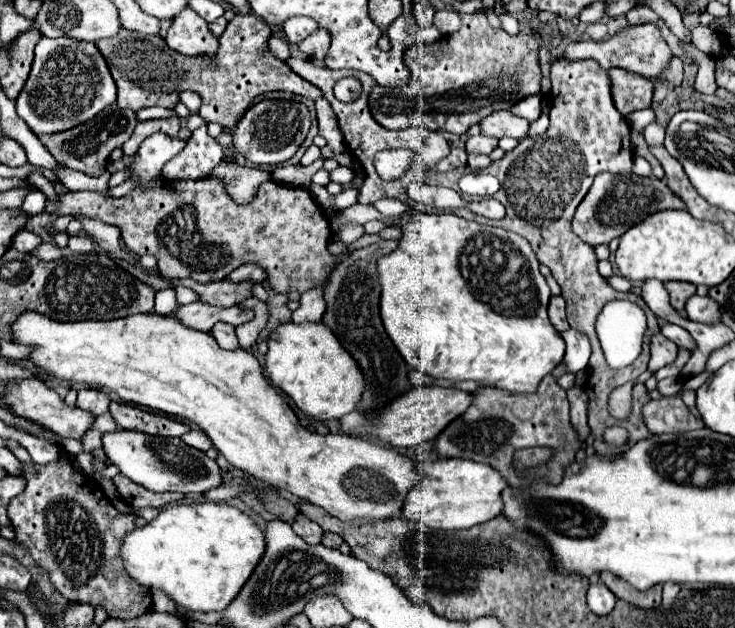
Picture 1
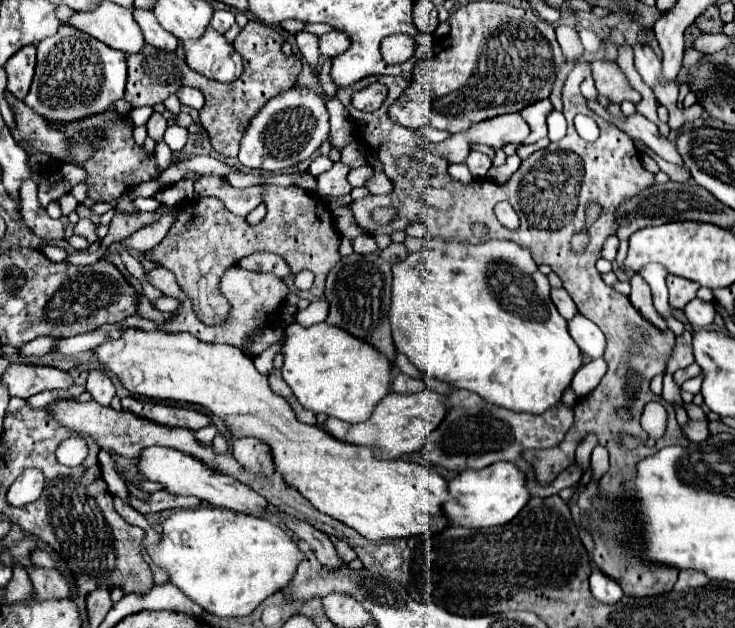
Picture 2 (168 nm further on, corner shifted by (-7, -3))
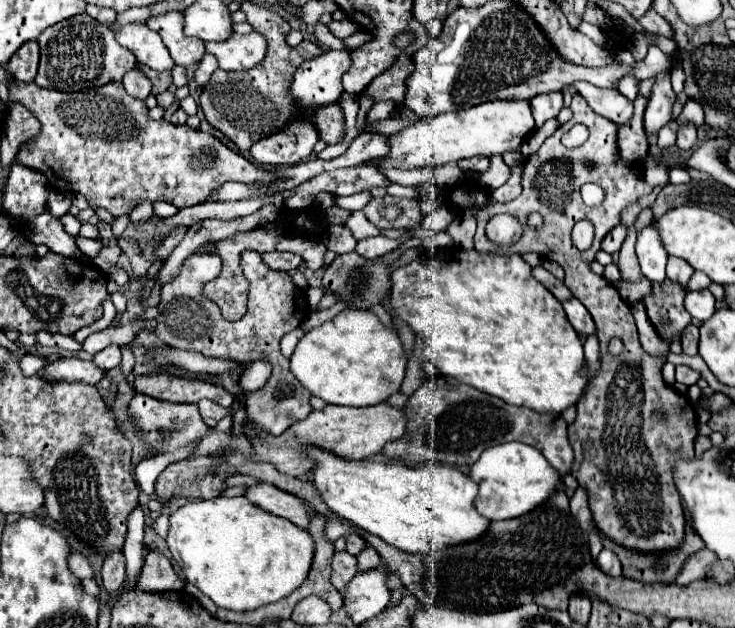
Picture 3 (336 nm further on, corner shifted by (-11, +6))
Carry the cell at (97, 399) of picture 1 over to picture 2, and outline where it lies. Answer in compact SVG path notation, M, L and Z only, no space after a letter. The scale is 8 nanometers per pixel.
M92 370L88 374L88 382L86 382L86 392L90 392L92 400L96 400L100 406L110 406L110 400L116 396L114 384L108 378L108 374Z

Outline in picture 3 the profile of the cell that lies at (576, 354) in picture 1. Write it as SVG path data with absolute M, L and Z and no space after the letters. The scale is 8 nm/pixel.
M568 299L568 301L562 301L562 307L568 315L568 321L572 323L572 327L580 333L580 335L592 335L596 331L594 323L592 323L592 317L588 313L588 309L578 301L578 299Z

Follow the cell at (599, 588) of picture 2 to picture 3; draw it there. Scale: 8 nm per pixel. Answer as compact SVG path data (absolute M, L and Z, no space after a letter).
M602 549L598 555L598 565L600 569L610 575L610 577L620 577L622 575L622 563L616 557L616 553L612 553L610 549Z

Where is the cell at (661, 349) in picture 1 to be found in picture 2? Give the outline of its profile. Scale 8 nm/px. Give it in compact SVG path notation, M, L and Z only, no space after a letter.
M684 330L684 334L676 338L676 346L674 346L672 358L668 360L666 372L668 374L674 374L676 370L686 368L692 362L694 362L694 354L692 354L692 332L686 332Z

